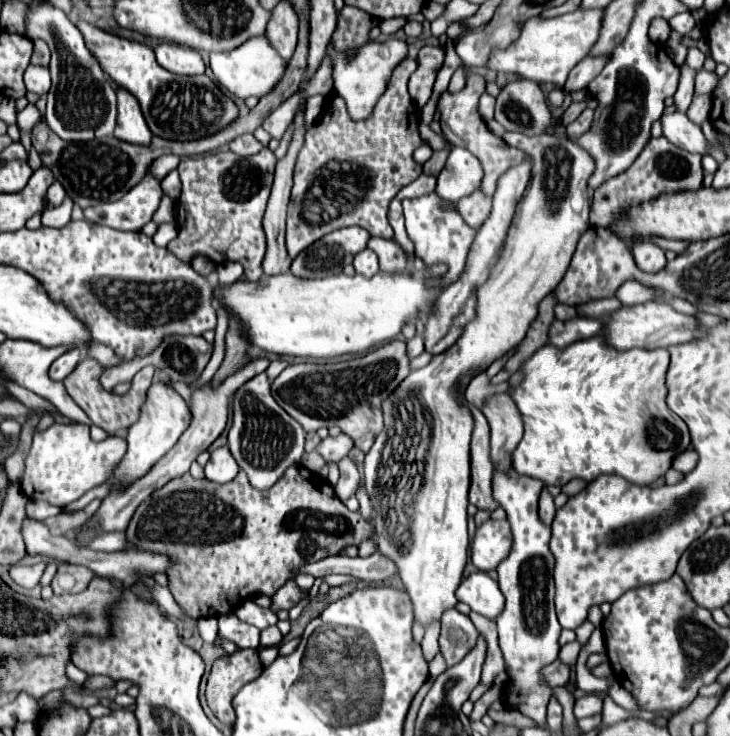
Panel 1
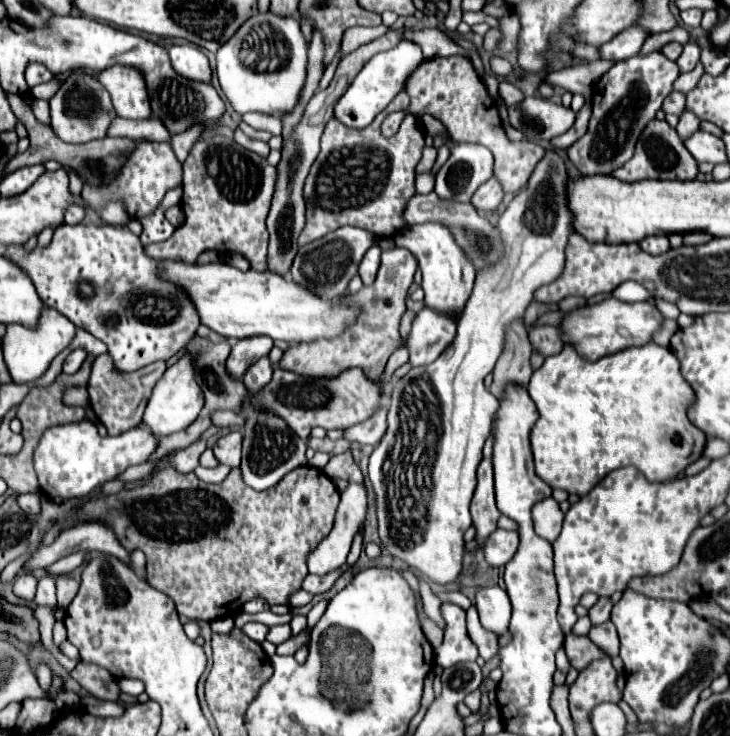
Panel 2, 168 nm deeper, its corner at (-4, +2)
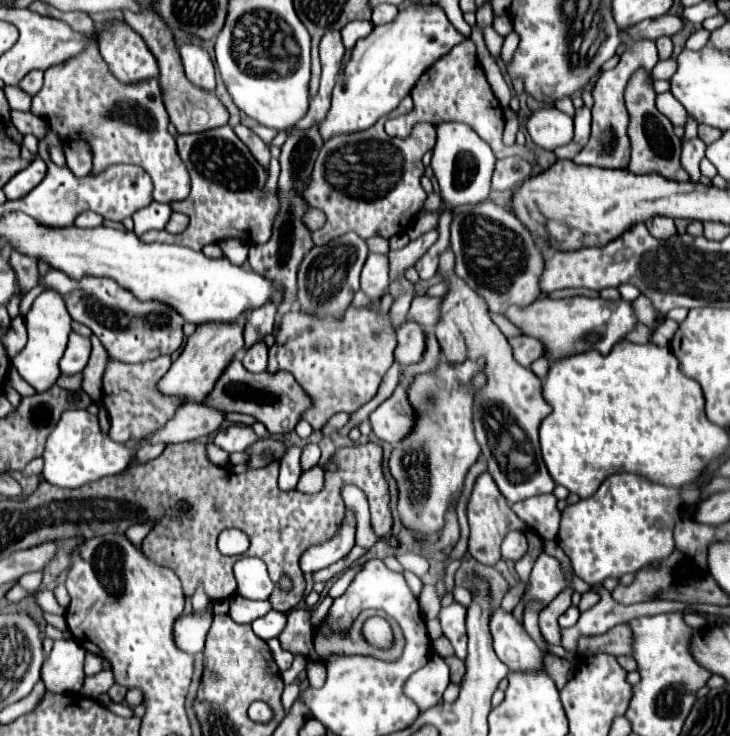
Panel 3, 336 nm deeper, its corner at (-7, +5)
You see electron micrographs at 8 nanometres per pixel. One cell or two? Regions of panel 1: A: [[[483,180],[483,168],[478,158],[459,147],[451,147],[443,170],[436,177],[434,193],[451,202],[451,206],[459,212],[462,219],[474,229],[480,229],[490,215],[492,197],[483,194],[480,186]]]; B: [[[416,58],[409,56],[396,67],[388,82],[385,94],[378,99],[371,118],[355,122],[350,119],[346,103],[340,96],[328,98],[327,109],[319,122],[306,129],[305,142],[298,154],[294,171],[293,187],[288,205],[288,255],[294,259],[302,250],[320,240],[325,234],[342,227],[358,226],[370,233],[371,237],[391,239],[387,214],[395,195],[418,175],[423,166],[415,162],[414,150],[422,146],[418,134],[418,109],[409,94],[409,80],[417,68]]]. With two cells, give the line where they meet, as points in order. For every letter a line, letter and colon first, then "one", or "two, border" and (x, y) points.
A: two, border (479, 189), (462, 197), (452, 206)
B: one

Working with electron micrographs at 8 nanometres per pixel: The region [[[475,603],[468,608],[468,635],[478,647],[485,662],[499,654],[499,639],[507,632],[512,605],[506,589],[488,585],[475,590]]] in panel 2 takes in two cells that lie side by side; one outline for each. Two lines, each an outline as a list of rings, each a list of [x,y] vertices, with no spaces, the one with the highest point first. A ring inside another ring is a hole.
[[[488,585],[475,590],[474,607],[479,620],[487,630],[497,632],[500,636],[507,632],[511,619],[512,605],[506,589],[499,585]]]
[[[470,606],[467,614],[467,631],[468,635],[478,647],[479,657],[485,662],[492,660],[499,654],[500,644],[498,644],[501,636],[497,632],[487,630],[479,620],[479,614],[474,606]]]

